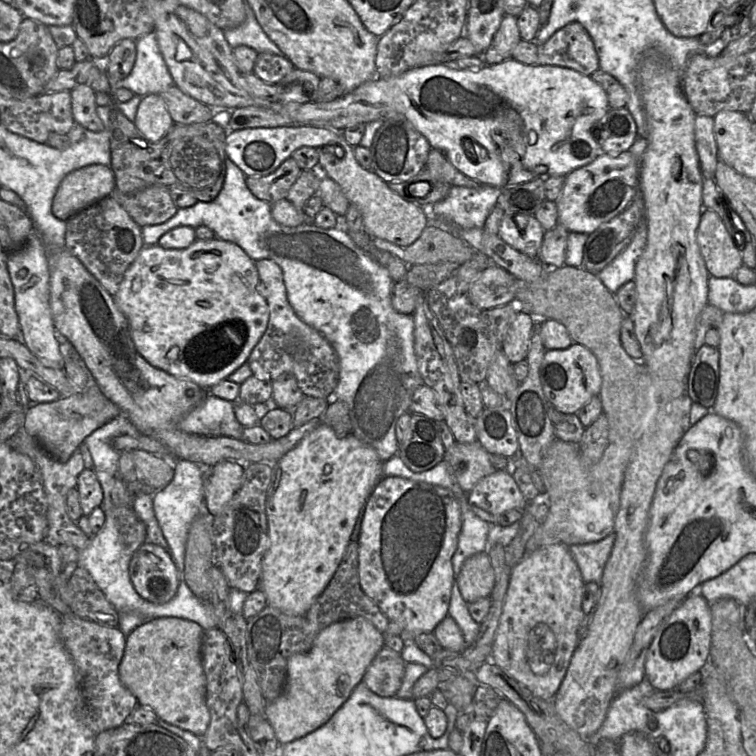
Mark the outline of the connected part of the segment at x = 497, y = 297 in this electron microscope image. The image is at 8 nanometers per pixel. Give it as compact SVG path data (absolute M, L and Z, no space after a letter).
M490 265L471 284L468 296L479 309L492 309L516 300L517 279L505 269Z

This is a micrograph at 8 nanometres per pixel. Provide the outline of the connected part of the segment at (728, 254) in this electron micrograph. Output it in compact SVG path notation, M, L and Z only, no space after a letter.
M704 209L697 229L697 243L710 275L733 277L743 265L740 249L720 216Z

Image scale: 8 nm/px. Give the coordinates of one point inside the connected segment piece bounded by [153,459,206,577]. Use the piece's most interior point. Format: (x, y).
(176, 506)

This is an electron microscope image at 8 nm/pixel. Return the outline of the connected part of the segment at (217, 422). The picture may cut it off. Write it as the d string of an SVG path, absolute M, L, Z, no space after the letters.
M209 391L199 405L178 421L177 427L184 432L206 437L243 439L244 427L235 417L233 402L218 398Z

